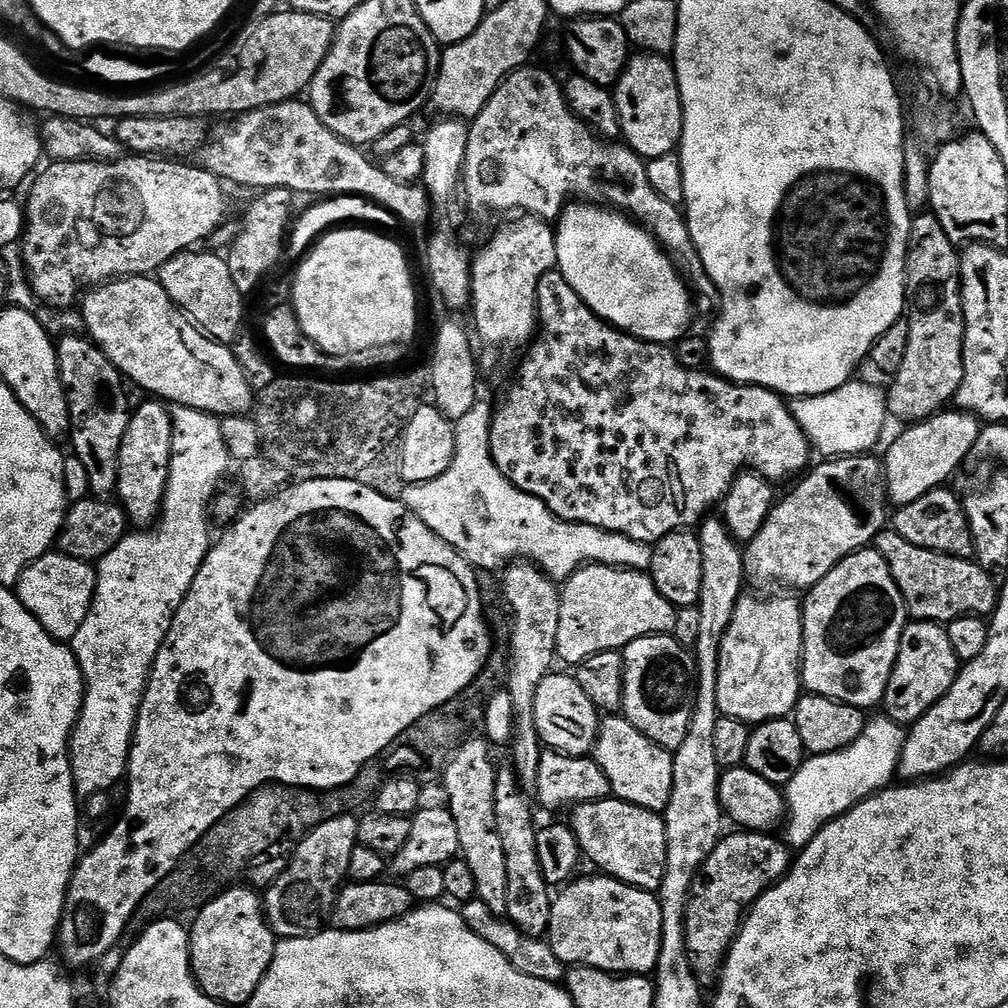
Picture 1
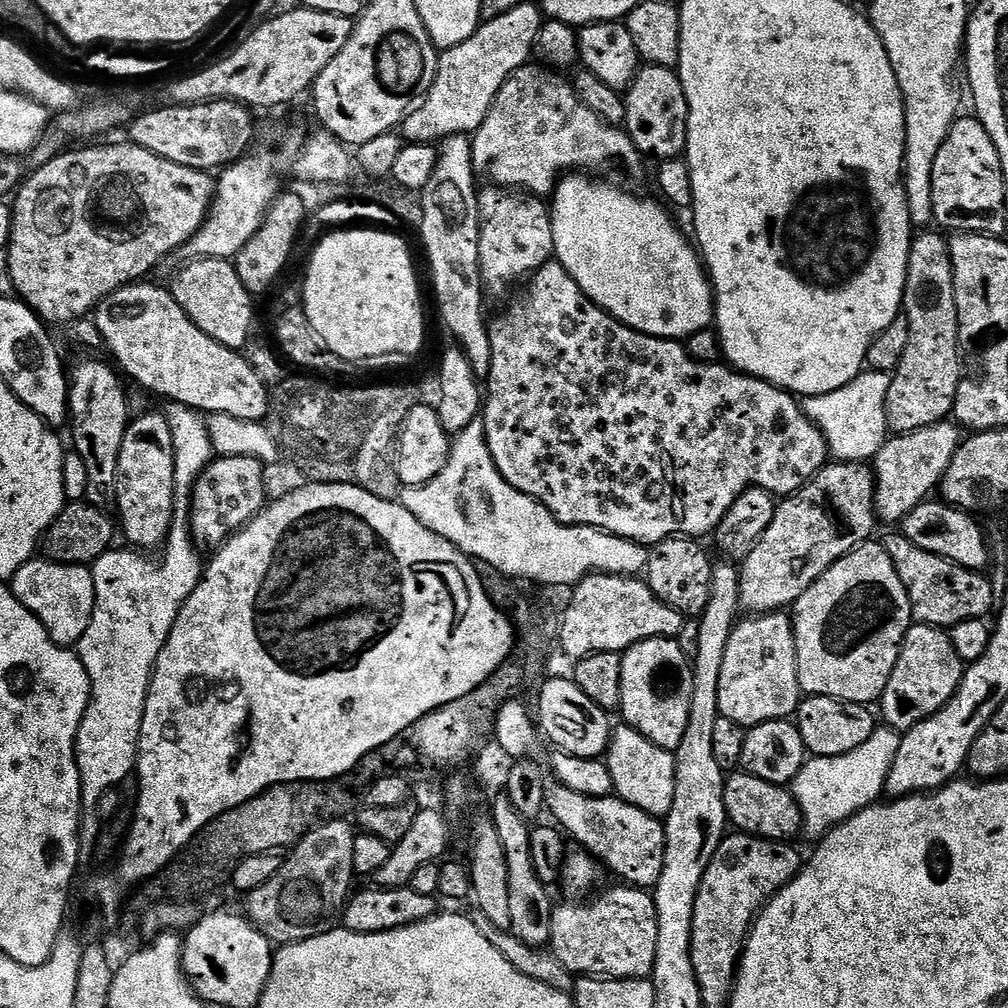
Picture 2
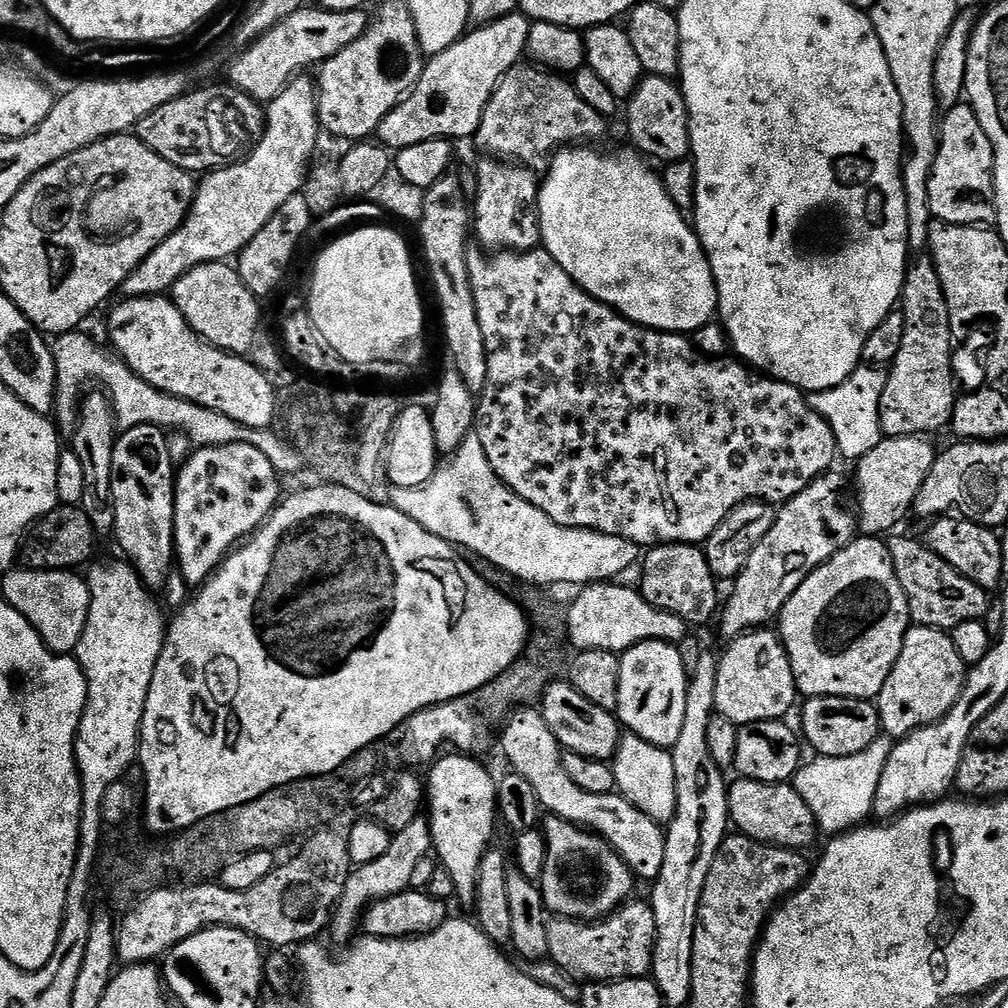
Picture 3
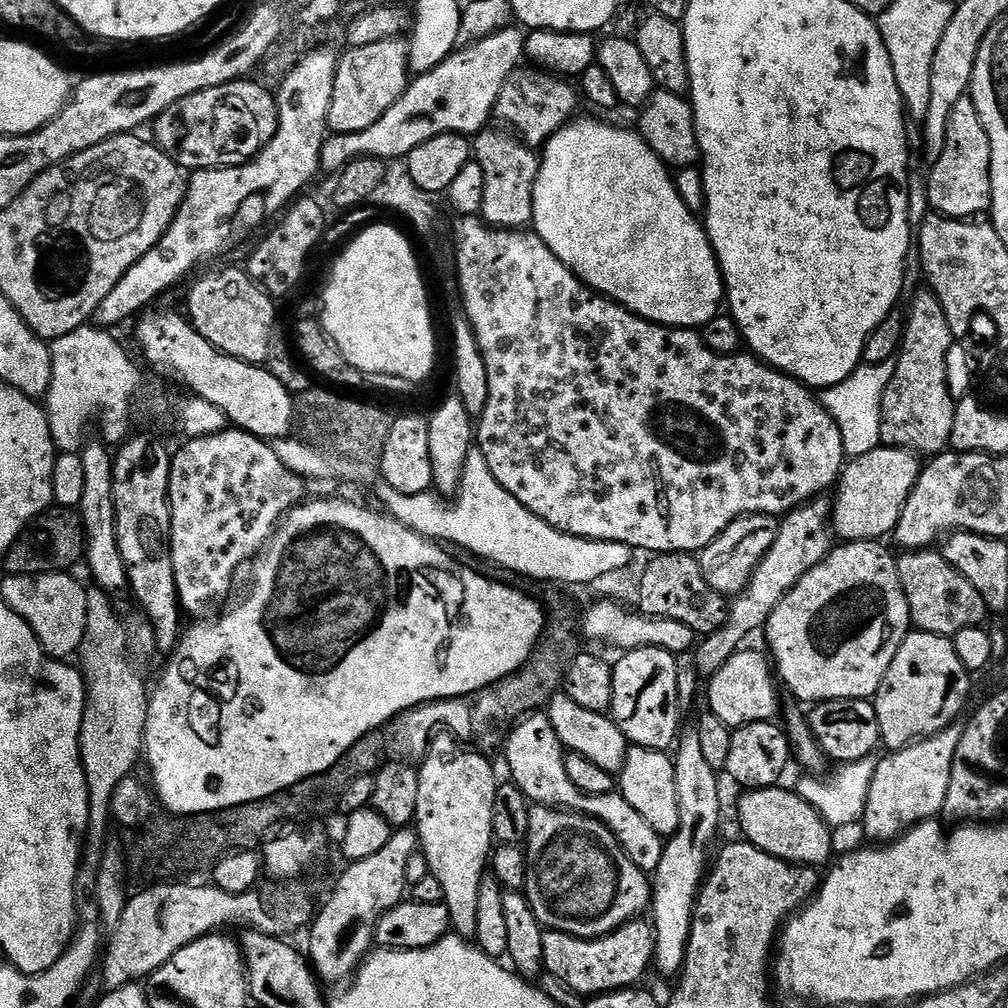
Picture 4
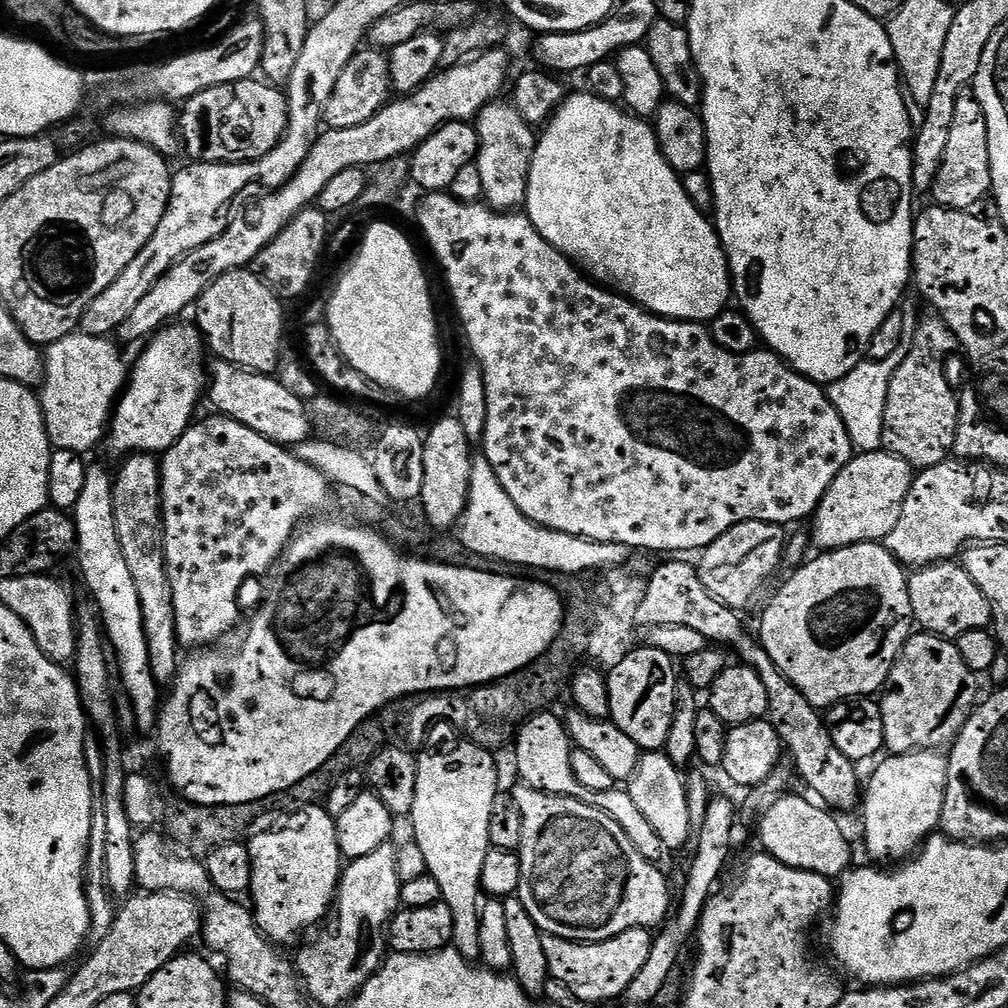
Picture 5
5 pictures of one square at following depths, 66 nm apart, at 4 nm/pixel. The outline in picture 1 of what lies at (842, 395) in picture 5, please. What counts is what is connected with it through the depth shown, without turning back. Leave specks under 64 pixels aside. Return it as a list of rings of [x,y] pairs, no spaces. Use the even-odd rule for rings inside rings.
[[[860,378],[846,381],[830,394],[801,396],[790,404],[798,426],[806,434],[808,443],[824,458],[862,456],[873,451],[884,432],[884,423],[889,423],[888,393],[876,384],[863,384]]]

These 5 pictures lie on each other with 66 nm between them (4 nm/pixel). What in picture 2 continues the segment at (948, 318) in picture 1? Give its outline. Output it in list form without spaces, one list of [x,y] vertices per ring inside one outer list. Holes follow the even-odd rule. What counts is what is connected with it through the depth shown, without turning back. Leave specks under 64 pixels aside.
[[[924,230],[913,239],[912,249],[908,255],[908,273],[906,274],[906,286],[904,287],[904,302],[902,305],[902,314],[910,322],[910,343],[906,345],[906,354],[902,354],[902,362],[898,362],[895,372],[891,373],[892,381],[890,382],[890,394],[886,394],[886,422],[889,429],[893,433],[903,434],[913,432],[914,430],[922,430],[926,426],[934,426],[935,424],[943,424],[952,416],[952,408],[956,405],[956,395],[958,394],[958,386],[962,382],[960,376],[960,347],[962,341],[960,338],[960,323],[958,322],[958,306],[954,302],[954,284],[952,282],[953,270],[952,259],[948,250],[948,240],[940,237],[939,231]]]

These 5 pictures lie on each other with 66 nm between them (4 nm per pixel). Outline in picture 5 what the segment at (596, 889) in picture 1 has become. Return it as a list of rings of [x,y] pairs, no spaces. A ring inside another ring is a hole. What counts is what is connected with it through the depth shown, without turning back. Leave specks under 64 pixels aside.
[[[631,928],[622,934],[618,934],[609,940],[603,940],[597,944],[583,944],[580,940],[567,940],[545,934],[542,938],[542,946],[546,950],[546,966],[548,975],[553,980],[562,982],[577,998],[582,998],[589,1006],[604,1004],[607,1000],[620,1000],[625,990],[634,982],[634,977],[646,966],[646,958],[650,958],[650,946],[653,933],[646,928]]]

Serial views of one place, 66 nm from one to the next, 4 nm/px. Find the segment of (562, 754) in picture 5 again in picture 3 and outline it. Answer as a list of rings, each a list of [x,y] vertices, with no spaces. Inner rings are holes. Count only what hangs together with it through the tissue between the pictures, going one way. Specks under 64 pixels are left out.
[[[529,706],[513,712],[498,744],[501,749],[504,747],[504,756],[512,763],[511,771],[534,786],[534,794],[538,794],[538,802],[545,813],[595,832],[622,857],[633,877],[640,879],[641,876],[647,882],[656,881],[662,870],[662,858],[666,858],[665,829],[642,814],[642,810],[638,810],[624,796],[590,794],[575,784],[570,774],[566,774],[564,752],[558,738],[554,738],[554,730],[546,726],[543,711]]]

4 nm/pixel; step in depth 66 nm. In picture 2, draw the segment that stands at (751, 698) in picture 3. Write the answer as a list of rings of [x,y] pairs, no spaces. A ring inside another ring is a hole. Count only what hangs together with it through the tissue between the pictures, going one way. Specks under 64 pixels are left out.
[[[783,611],[765,612],[744,619],[733,628],[730,642],[726,642],[726,658],[722,658],[722,678],[718,678],[718,706],[722,716],[734,718],[734,722],[750,729],[762,722],[791,717],[801,704],[802,693],[796,669],[796,643],[791,615]]]

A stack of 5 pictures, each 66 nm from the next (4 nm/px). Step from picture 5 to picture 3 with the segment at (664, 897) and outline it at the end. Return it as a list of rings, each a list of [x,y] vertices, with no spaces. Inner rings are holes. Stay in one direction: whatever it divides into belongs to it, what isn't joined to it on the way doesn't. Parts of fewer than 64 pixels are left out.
[[[554,815],[543,821],[542,831],[546,842],[546,862],[538,883],[544,905],[553,917],[595,922],[612,915],[631,897],[628,895],[634,883],[632,871],[602,837]]]

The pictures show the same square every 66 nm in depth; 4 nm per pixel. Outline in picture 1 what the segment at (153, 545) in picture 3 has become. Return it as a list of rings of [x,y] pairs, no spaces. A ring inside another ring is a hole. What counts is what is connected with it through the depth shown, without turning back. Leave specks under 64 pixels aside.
[[[156,398],[145,401],[145,404],[137,408],[135,405],[128,417],[122,450],[118,454],[118,482],[115,491],[129,521],[140,530],[153,527],[160,518],[160,507],[164,505],[172,461],[172,414],[169,405]]]

